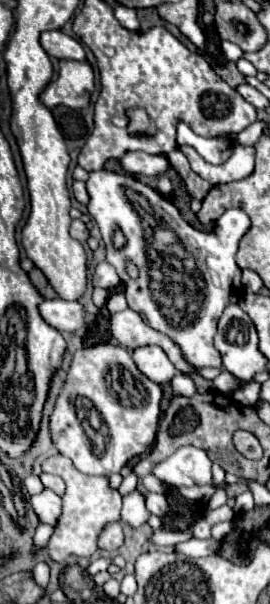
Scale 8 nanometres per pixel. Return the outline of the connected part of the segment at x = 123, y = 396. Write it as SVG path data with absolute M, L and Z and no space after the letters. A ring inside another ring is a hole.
M97 344L91 348L81 348L73 354L73 362L65 380L65 386L59 394L57 408L51 416L53 442L57 450L71 458L75 468L91 476L109 476L119 472L131 458L141 456L155 442L159 414L161 414L161 386L145 378L135 366L131 354L113 344ZM77 398L87 398L93 402L97 412L109 430L109 442L101 454L95 454L91 440L87 438L81 420L75 412Z

